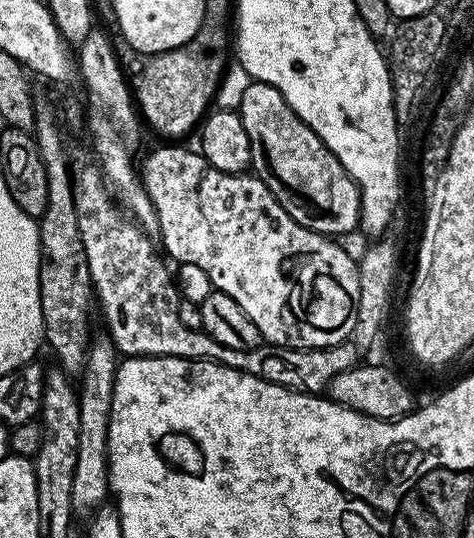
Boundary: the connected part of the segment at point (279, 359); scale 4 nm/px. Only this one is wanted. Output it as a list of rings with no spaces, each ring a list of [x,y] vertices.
[[[90,152],[78,154],[75,158],[73,155],[70,177],[74,184],[76,220],[80,220],[82,243],[88,256],[90,285],[97,305],[98,302],[102,305],[102,314],[106,317],[105,329],[119,355],[128,358],[172,356],[195,360],[220,359],[222,365],[240,370],[243,374],[275,382],[278,386],[298,390],[302,394],[317,395],[325,391],[334,376],[340,376],[340,372],[348,372],[348,368],[359,365],[359,347],[350,340],[315,350],[273,344],[263,344],[251,350],[233,350],[222,347],[203,329],[188,328],[180,320],[180,295],[172,270],[162,263],[163,255],[156,249],[155,239],[121,205],[115,203],[95,155]]]

